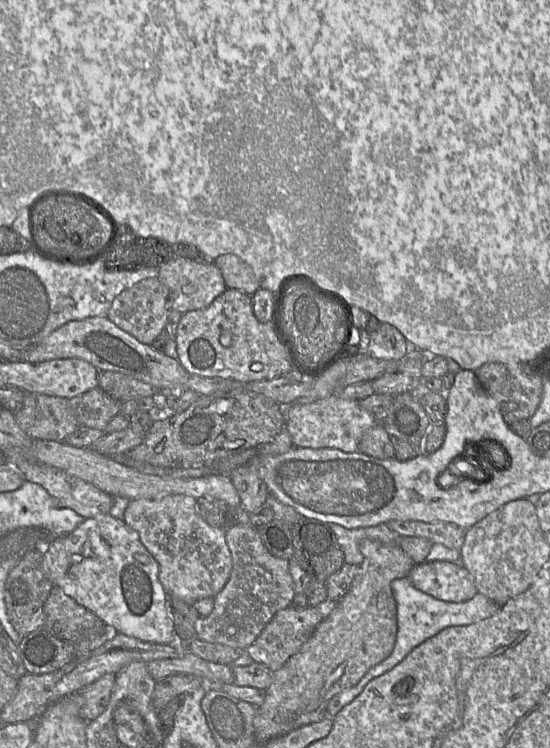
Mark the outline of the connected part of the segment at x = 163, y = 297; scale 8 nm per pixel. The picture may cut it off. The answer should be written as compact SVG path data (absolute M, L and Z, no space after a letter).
M158 277L144 279L121 292L113 300L107 318L139 342L151 345L166 326L169 296Z

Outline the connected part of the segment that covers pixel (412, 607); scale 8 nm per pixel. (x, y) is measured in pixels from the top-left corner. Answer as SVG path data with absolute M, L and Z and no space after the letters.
M408 577L394 579L391 582L391 589L397 605L397 632L394 648L386 659L371 667L354 686L341 691L329 700L326 706L326 715L331 718L343 706L351 702L370 680L391 670L415 647L428 638L447 627L469 625L487 619L493 616L501 607L479 592L471 599L463 602L455 603L439 600L415 588Z

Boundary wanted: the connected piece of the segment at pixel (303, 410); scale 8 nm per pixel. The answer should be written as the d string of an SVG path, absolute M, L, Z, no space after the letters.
M334 394L309 404L293 403L286 408L286 429L294 447L332 448L345 453L358 452L363 434L378 423L376 417L363 409L358 401L341 398Z

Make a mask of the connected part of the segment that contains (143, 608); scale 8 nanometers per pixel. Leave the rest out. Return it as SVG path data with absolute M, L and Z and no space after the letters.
M110 514L84 519L71 533L55 538L40 550L43 569L51 583L117 633L153 644L169 644L173 641L176 631L168 610L167 593L159 581L159 564L142 544L139 534L124 519Z

